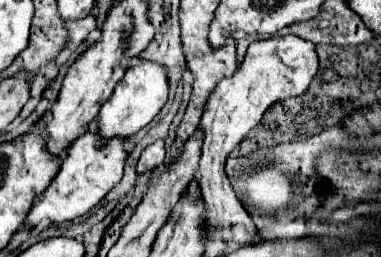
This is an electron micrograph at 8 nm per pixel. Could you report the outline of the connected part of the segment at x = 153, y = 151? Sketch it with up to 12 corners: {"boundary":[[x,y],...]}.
{"boundary":[[164,140],[150,144],[136,166],[146,174],[164,164]]}

